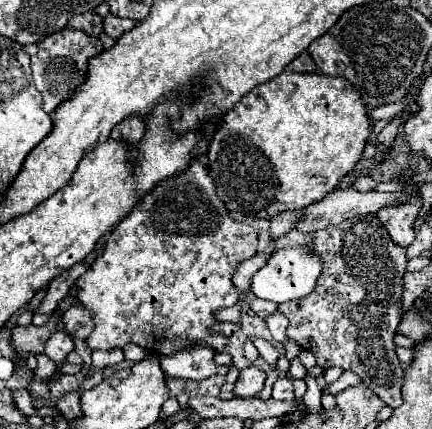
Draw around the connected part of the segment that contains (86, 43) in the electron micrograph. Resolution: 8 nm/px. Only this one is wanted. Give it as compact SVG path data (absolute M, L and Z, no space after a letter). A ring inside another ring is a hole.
M63 29L59 33L53 33L51 37L45 37L41 43L27 45L25 51L31 57L35 85L43 95L43 109L47 113L53 113L59 107L59 103L69 99L75 93L75 89L85 81L87 61L89 61L89 57L101 53L103 45L93 35L87 35L83 31L75 31L75 29Z

